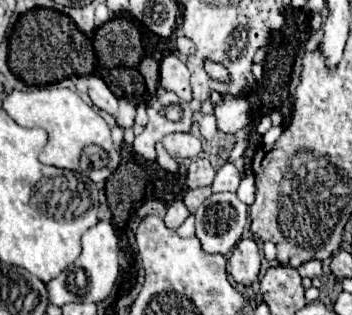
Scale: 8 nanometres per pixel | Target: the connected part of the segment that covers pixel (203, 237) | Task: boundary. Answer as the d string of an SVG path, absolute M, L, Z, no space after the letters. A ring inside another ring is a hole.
M232 192L212 194L196 210L196 238L206 254L226 256L242 236L248 206Z

